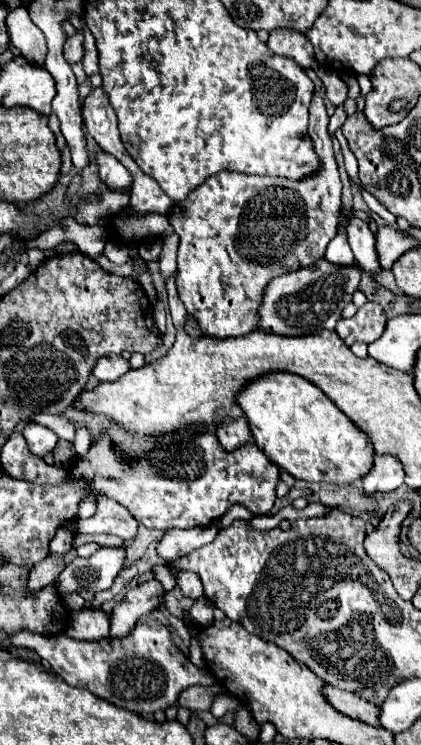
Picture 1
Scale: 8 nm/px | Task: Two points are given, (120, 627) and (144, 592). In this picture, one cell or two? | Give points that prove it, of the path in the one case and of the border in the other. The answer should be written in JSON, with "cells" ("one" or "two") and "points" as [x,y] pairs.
{"cells":"one","points":[[135,611]]}

